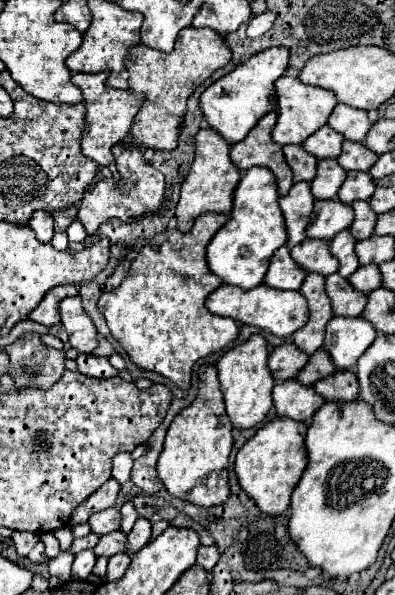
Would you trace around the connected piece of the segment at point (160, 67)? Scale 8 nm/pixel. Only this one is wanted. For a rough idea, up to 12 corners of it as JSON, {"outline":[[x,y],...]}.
{"outline":[[183,28],[173,52],[137,44],[131,136],[173,150],[187,98],[231,60],[211,28]]}

